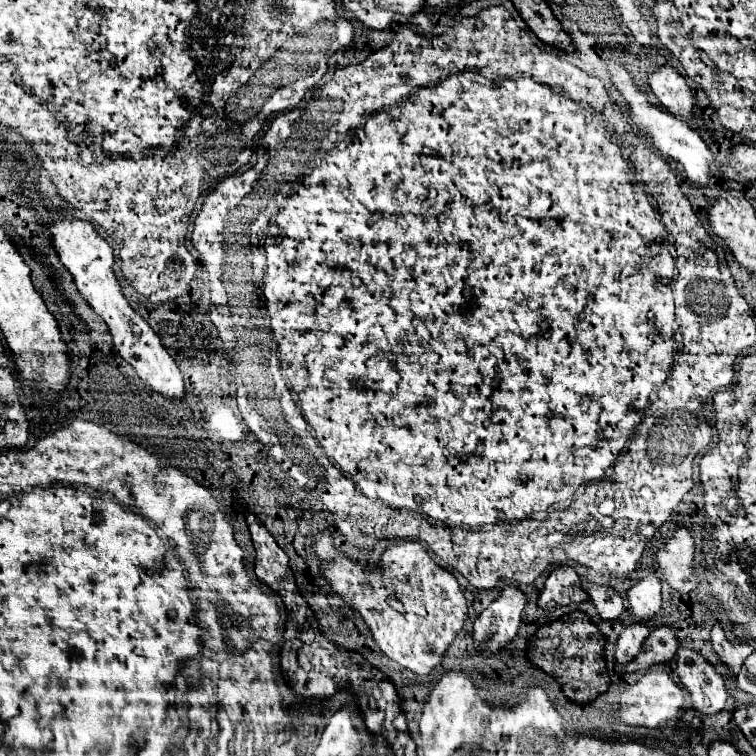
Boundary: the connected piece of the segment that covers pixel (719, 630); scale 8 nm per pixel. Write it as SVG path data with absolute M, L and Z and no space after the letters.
M717 621L711 629L711 641L713 641L713 649L717 651L719 659L723 663L727 663L731 667L731 673L737 675L743 661L753 653L753 645L741 641L729 641L727 635L725 635L725 625L721 621Z

